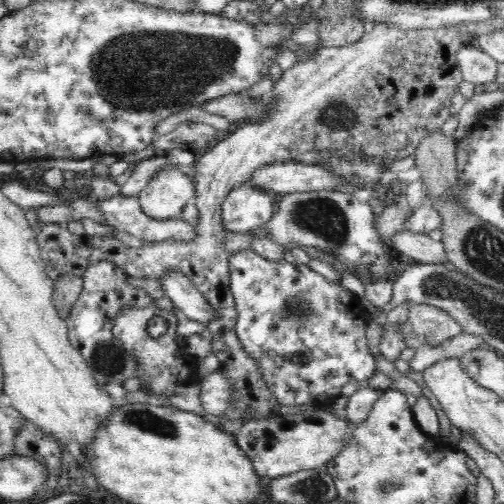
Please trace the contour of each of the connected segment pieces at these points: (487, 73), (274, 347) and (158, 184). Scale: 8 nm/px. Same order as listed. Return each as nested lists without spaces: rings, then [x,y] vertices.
[[[474,44],[462,47],[456,55],[463,80],[472,84],[494,82],[497,62]]]
[[[242,248],[229,255],[229,273],[230,288],[239,312],[235,326],[237,337],[246,354],[259,364],[268,390],[280,405],[308,405],[315,409],[332,406],[345,384],[376,376],[375,356],[366,345],[368,314],[362,308],[360,298],[342,287],[342,283],[331,283],[306,264],[266,260],[252,248]]]
[[[174,164],[166,167],[150,180],[138,196],[142,212],[156,220],[179,217],[188,199],[195,196],[193,180]]]

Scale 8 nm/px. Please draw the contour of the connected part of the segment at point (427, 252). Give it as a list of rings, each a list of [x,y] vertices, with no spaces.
[[[406,228],[392,238],[392,247],[418,263],[440,264],[448,261],[442,241],[434,241],[427,234],[416,234]]]

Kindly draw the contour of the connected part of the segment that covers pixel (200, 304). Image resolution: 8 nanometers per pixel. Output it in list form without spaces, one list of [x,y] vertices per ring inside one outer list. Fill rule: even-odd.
[[[177,270],[166,272],[160,278],[160,283],[166,296],[190,320],[206,324],[206,322],[210,322],[210,320],[216,318],[217,311],[221,311],[212,307],[206,301],[206,297],[192,284],[191,279]]]

